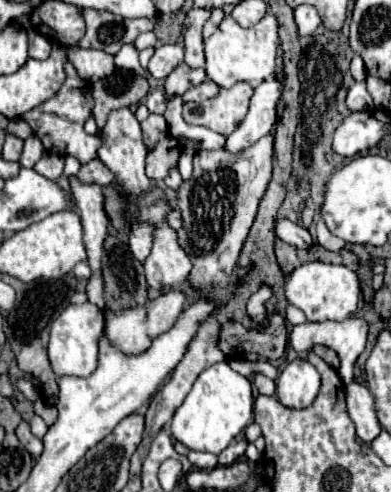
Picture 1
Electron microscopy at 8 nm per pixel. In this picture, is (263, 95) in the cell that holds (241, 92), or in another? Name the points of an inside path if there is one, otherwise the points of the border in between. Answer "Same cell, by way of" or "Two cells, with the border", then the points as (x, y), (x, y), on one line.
Two cells, with the border (227, 136), (233, 133), (234, 129), (246, 117), (250, 101), (254, 96), (255, 85)

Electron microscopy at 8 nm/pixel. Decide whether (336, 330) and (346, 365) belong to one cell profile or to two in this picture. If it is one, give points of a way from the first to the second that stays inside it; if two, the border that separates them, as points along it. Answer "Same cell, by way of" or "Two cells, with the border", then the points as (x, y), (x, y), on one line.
Same cell, by way of (354, 344)

